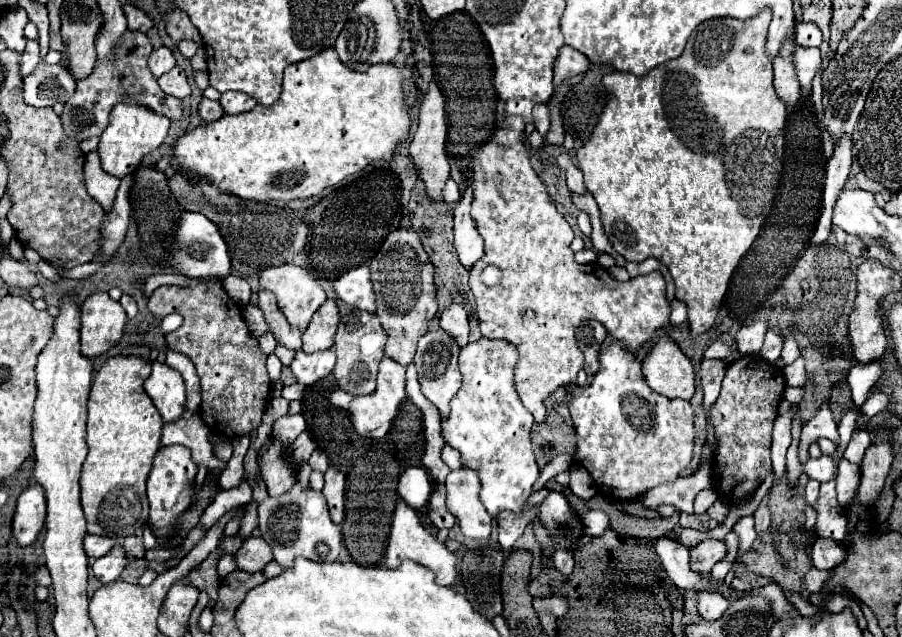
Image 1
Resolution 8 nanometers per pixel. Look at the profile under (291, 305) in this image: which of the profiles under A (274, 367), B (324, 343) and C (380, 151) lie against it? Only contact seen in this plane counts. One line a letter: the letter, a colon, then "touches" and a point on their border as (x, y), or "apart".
A: apart
B: touches (314, 313)
C: apart

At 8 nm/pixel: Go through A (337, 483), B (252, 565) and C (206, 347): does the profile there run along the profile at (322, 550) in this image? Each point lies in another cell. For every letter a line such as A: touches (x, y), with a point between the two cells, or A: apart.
A: touches (328, 510)
B: touches (268, 546)
C: touches (265, 414)

